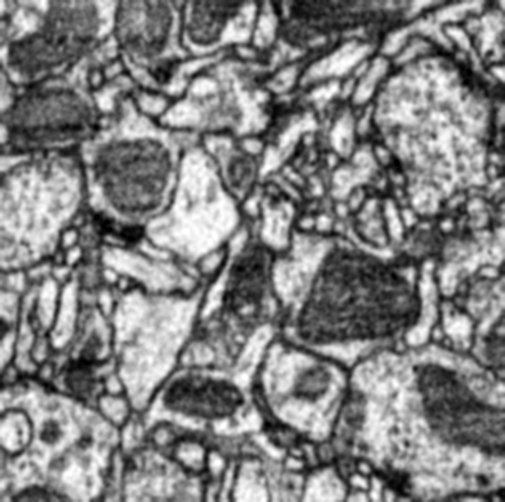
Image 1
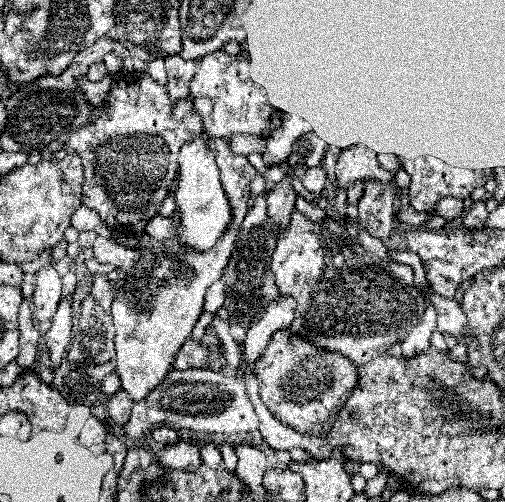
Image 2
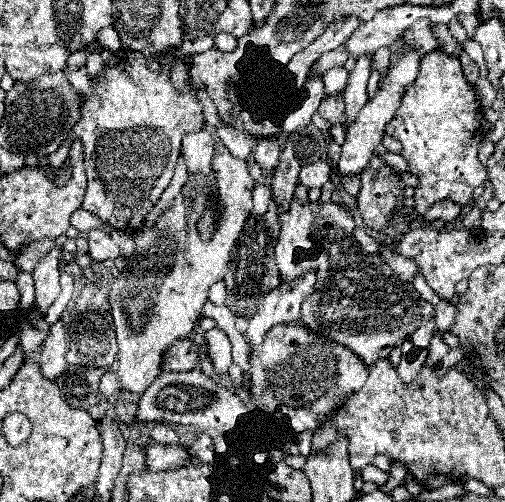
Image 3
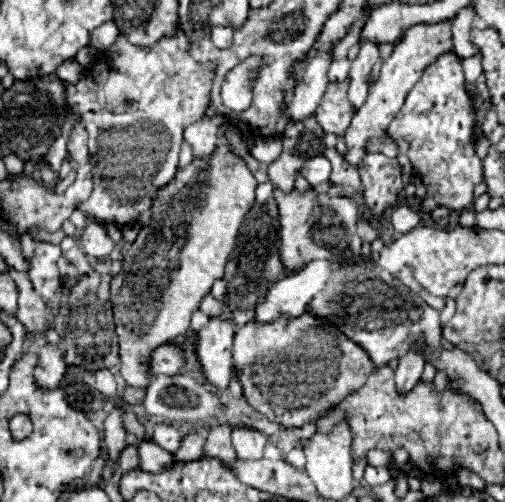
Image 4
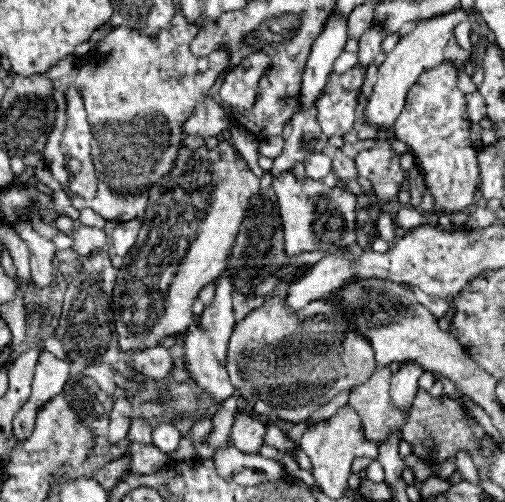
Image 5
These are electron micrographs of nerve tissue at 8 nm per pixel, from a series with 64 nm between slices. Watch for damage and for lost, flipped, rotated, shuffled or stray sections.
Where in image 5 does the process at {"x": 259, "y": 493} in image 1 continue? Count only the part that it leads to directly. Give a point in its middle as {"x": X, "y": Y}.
{"x": 247, "y": 435}

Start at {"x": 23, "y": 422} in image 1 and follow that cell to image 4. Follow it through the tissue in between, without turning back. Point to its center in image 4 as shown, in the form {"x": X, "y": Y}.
{"x": 21, "y": 428}

